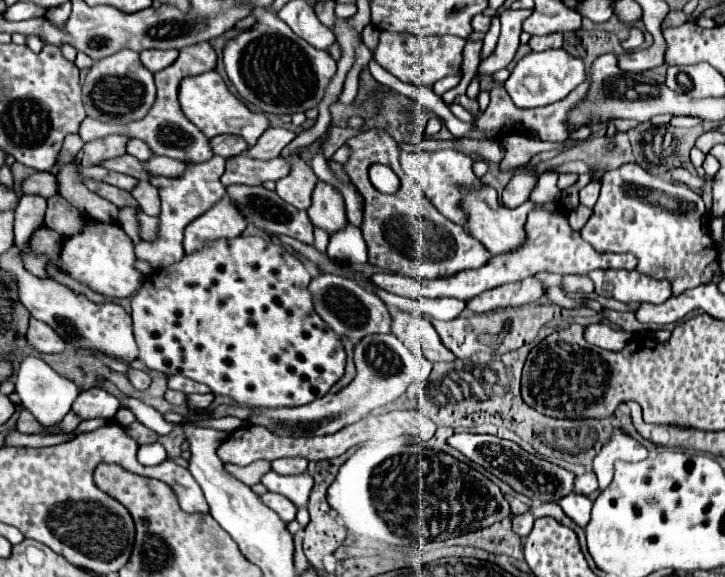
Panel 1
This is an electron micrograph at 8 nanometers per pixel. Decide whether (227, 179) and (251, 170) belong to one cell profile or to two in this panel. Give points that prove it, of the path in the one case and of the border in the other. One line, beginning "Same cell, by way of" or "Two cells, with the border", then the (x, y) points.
Same cell, by way of (248, 175)

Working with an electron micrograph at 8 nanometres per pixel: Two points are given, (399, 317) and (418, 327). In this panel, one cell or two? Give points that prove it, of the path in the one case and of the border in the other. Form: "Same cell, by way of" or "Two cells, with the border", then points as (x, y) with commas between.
Same cell, by way of (408, 319)

